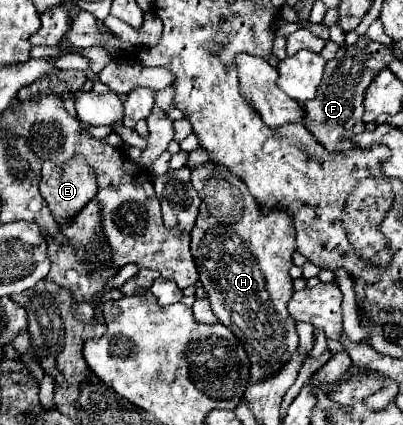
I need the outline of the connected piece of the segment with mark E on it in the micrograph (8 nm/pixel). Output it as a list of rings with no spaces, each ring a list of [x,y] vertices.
[[[49,161],[43,165],[41,195],[59,225],[67,227],[95,193],[97,183],[93,181],[93,171],[83,161],[69,161],[65,169],[57,169]]]

